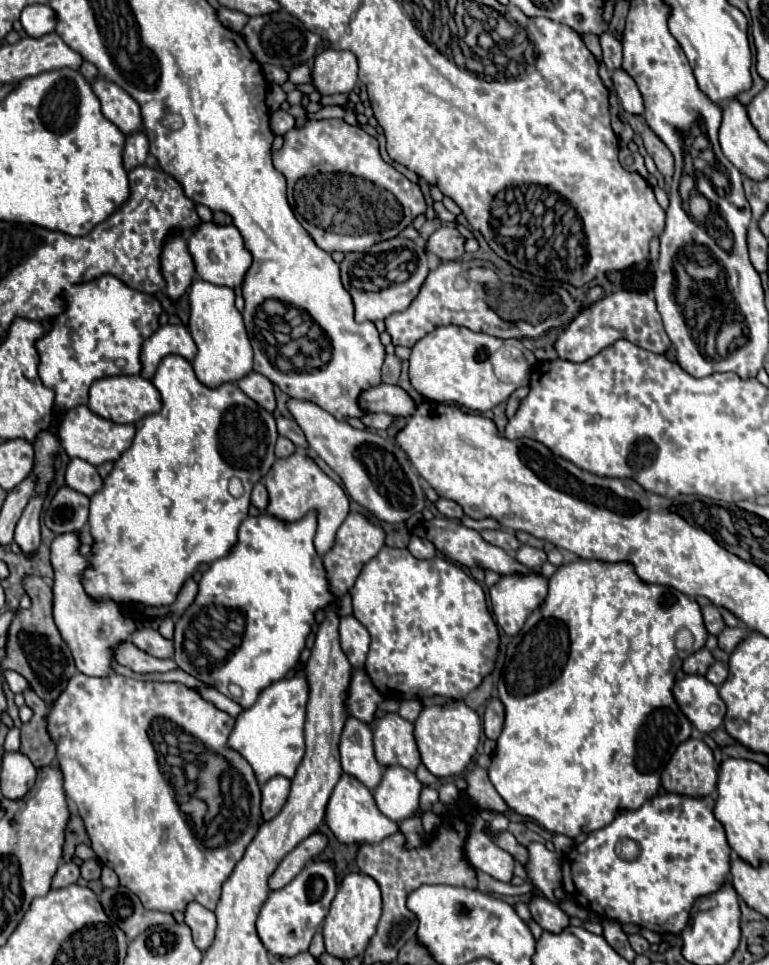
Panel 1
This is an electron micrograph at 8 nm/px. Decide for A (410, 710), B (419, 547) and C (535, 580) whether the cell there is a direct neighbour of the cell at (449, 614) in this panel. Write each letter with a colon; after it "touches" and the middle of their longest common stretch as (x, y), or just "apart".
A: touches (410, 699)
B: touches (418, 558)
C: touches (490, 610)

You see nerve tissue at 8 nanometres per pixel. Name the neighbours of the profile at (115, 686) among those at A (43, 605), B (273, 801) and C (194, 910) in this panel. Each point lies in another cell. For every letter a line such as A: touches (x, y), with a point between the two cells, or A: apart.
A: touches (62, 690)
B: touches (259, 804)
C: touches (200, 905)

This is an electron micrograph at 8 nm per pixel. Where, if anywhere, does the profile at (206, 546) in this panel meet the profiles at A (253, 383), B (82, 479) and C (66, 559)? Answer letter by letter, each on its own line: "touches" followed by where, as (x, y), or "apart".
A: touches (253, 400)
B: touches (99, 489)
C: touches (88, 594)

